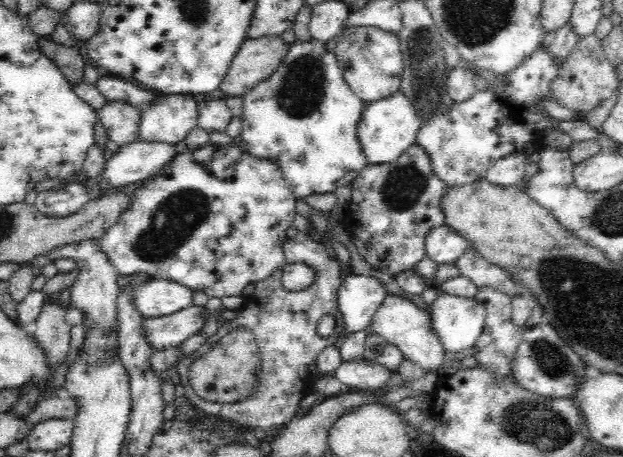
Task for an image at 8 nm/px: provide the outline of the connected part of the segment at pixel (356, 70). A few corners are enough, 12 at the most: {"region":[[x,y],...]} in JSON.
{"region":[[355,25],[336,34],[343,78],[363,102],[400,90],[397,34]]}

